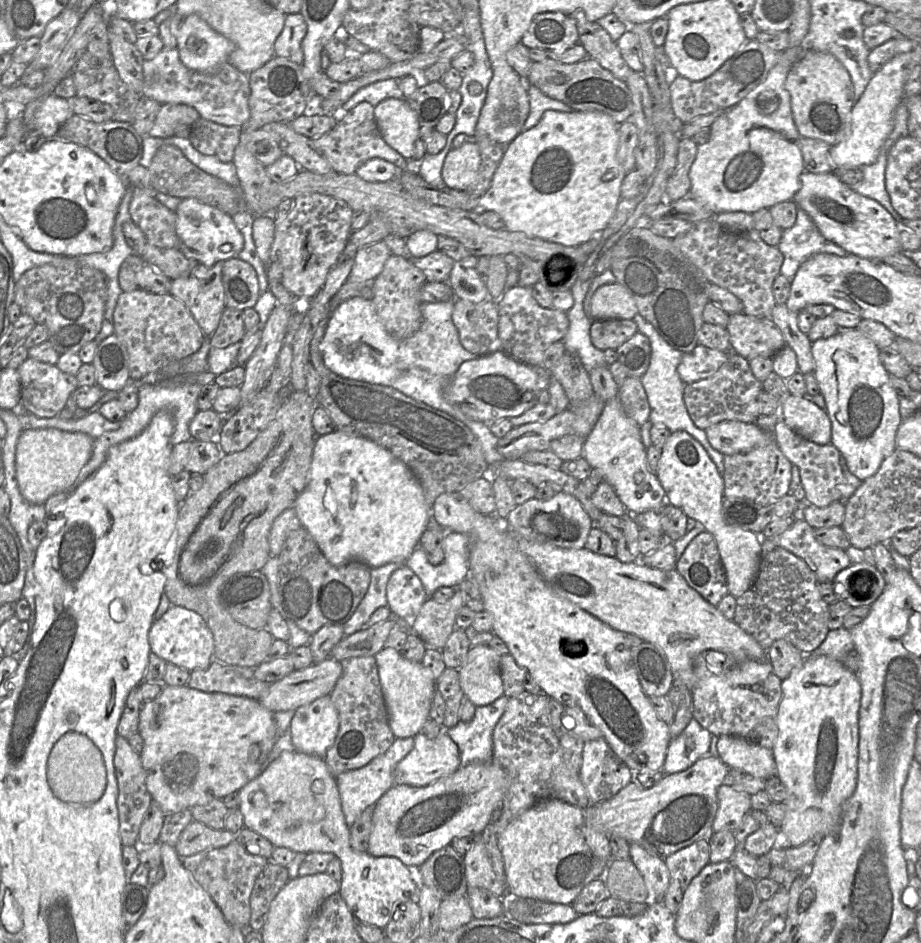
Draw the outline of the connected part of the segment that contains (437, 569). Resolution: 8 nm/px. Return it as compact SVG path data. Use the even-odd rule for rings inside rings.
M447 531L443 540L444 560L440 565L429 563L426 553L417 546L406 560L409 567L421 580L427 598L440 587L456 588L469 574L471 538L464 533Z

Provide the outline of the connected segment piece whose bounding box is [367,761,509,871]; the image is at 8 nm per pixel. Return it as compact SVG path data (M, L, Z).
M495 761L471 763L459 767L451 775L442 777L427 786L394 784L374 804L367 852L374 857L396 857L408 866L410 871L417 870L434 852L451 844L454 839L480 836L488 824L492 823L492 815L501 807L508 788L509 777Z

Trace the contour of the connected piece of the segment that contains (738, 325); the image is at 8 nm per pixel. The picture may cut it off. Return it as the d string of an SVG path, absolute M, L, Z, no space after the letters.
M733 314L726 330L731 351L747 361L757 357L773 358L786 346L781 331L770 318Z

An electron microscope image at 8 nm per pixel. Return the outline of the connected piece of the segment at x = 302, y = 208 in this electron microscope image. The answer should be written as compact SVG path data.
M310 193L297 196L289 214L276 223L270 259L282 266L282 284L297 299L311 300L324 286L330 270L337 263L349 241L353 214L353 210L341 200L329 195Z

